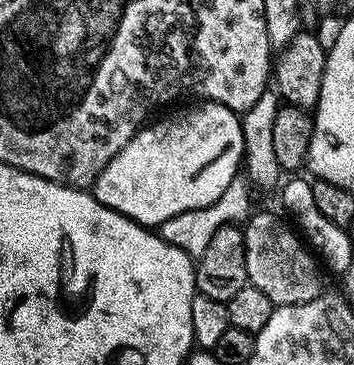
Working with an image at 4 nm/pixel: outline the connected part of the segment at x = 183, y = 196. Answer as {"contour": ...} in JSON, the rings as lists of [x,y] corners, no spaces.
{"contour":[[[204,100],[202,103],[195,103],[192,109],[183,109],[180,113],[175,113],[172,117],[163,117],[152,120],[143,126],[138,133],[133,135],[133,139],[129,139],[129,143],[125,143],[125,147],[121,147],[121,151],[117,151],[117,155],[113,155],[113,159],[105,167],[105,171],[101,171],[101,175],[97,175],[93,186],[93,196],[98,199],[106,209],[115,209],[120,215],[128,221],[135,221],[138,225],[148,227],[159,227],[166,220],[173,219],[175,215],[181,215],[185,211],[197,211],[198,208],[209,207],[215,203],[221,195],[225,194],[225,189],[229,187],[229,183],[233,183],[233,179],[240,176],[241,166],[243,163],[243,136],[241,135],[241,117],[240,114],[234,113],[229,107],[217,104],[215,102]]]}

